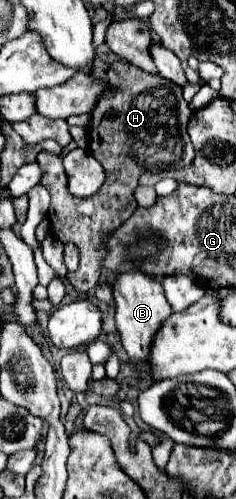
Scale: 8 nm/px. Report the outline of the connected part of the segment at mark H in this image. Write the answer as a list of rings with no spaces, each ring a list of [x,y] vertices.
[[[113,61],[107,79],[111,79],[117,91],[103,95],[103,101],[99,101],[93,111],[89,127],[89,149],[95,159],[103,163],[107,179],[97,195],[91,195],[91,207],[77,207],[81,199],[69,197],[69,201],[51,201],[49,209],[51,231],[63,235],[63,243],[75,243],[79,249],[79,267],[67,273],[67,281],[81,293],[91,291],[99,281],[101,263],[109,251],[107,237],[137,209],[133,189],[137,187],[139,175],[187,167],[195,155],[187,135],[191,109],[183,99],[183,87],[127,61]]]

